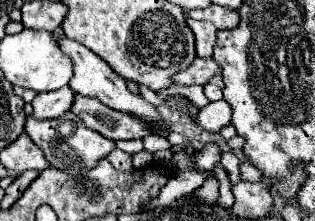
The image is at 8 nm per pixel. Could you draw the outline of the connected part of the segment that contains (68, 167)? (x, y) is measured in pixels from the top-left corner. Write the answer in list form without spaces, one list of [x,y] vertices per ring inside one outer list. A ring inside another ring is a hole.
[[[72,112],[52,122],[36,122],[36,118],[28,116],[24,130],[32,138],[32,142],[44,152],[48,164],[66,174],[84,174],[86,170],[92,170],[102,158],[106,158],[116,148],[112,140],[100,138],[100,134],[96,134],[94,130],[88,130]]]

